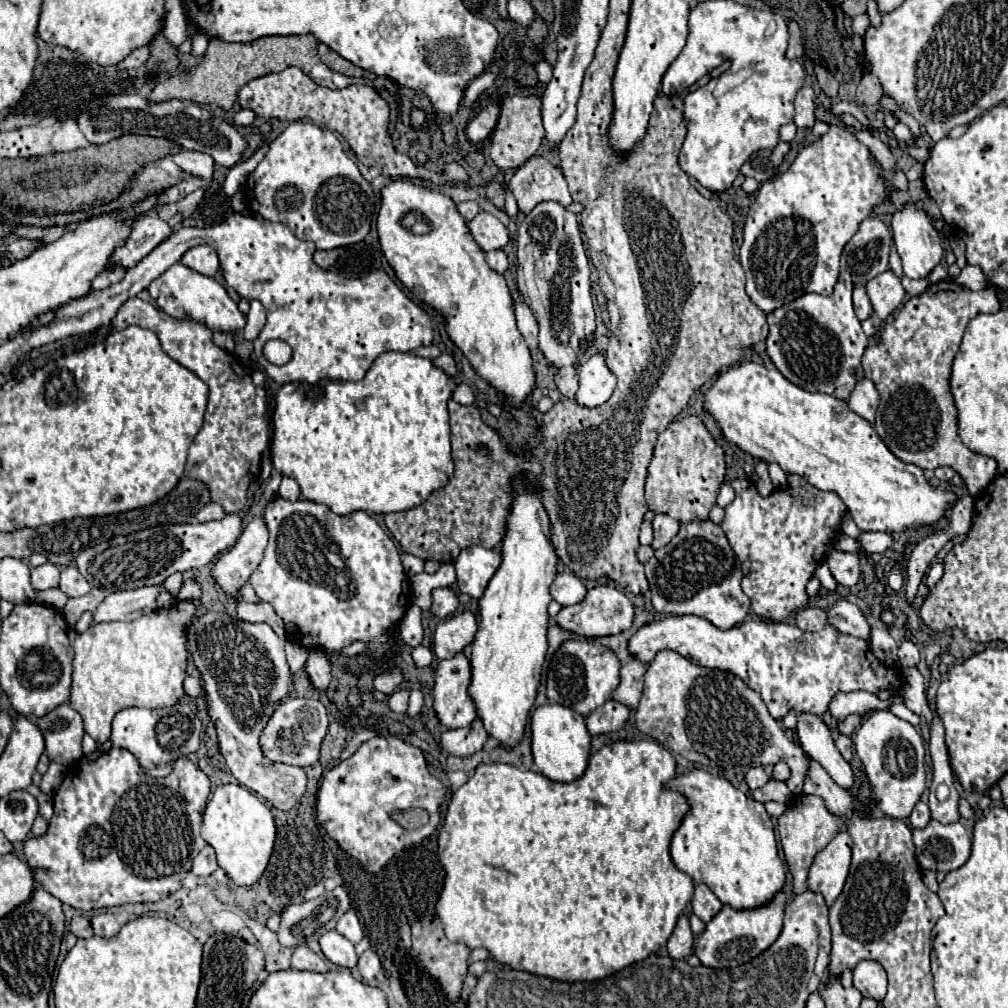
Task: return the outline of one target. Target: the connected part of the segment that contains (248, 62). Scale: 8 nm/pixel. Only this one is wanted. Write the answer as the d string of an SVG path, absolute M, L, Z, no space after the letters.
M312 34L304 36L264 36L250 44L228 44L222 40L212 40L202 62L192 70L178 70L174 76L182 76L182 100L196 104L218 104L224 110L230 110L236 102L238 90L258 78L272 72L282 72L288 66L300 68L304 74L310 74L312 66L318 62L316 54L318 40Z

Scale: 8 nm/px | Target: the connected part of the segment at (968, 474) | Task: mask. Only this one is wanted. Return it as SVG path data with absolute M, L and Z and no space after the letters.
M954 280L930 284L928 290L910 298L898 316L882 328L880 342L862 356L864 374L874 380L880 394L876 410L876 434L888 450L906 464L920 468L948 466L964 480L970 496L976 496L998 476L998 462L972 452L958 436L958 410L950 392L952 360L962 342L964 328L976 314L996 314L1000 300L994 290L968 290Z

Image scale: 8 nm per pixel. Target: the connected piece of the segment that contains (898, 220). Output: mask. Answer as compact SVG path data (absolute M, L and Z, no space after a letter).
M908 204L904 210L896 212L892 218L892 234L894 234L894 246L902 258L904 274L912 280L926 278L944 258L944 250L940 246L940 238L936 228L932 226L932 220L926 216L924 210L918 210L914 204Z

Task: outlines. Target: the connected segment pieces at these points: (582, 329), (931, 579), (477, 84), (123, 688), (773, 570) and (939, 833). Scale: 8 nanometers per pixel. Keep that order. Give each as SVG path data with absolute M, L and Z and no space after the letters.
M542 202L538 204L530 214L524 216L524 220L518 226L518 290L524 296L524 302L534 312L538 326L540 326L540 350L542 354L558 368L556 384L558 390L566 398L574 398L578 390L578 366L576 366L576 352L580 348L580 342L586 340L596 330L596 318L594 318L594 302L590 296L590 264L588 256L582 244L582 232L576 214L566 212L564 206L558 202Z
M936 560L936 562L930 566L930 572L928 572L928 580L926 580L928 588L932 588L932 586L942 578L942 574L944 574L944 562L942 562L942 560Z
M482 74L482 76L478 76L468 88L466 88L466 98L464 98L464 102L466 102L466 106L472 106L492 84L494 84L494 74Z
M176 602L170 608L154 610L132 622L102 622L90 626L84 634L78 634L74 642L74 672L72 672L72 696L70 706L84 718L86 732L96 742L110 738L112 718L130 706L162 708L176 704L186 696L182 682L188 676L188 628L196 620L194 602Z
M788 476L788 480L790 486L782 490L782 494L774 492L768 498L762 498L750 480L732 480L730 484L736 492L736 498L724 508L724 520L720 524L734 554L742 562L742 572L744 572L742 590L752 602L750 606L752 612L760 618L778 620L778 622L780 618L788 618L796 610L808 606L806 584L812 578L816 566L820 564L826 544L832 542L834 536L838 534L836 528L840 524L842 514L846 512L844 502L834 492L822 492L806 484L806 480L802 480L800 476Z
M930 820L928 826L912 830L916 860L920 868L932 872L952 872L970 858L968 832L960 822L938 824Z

